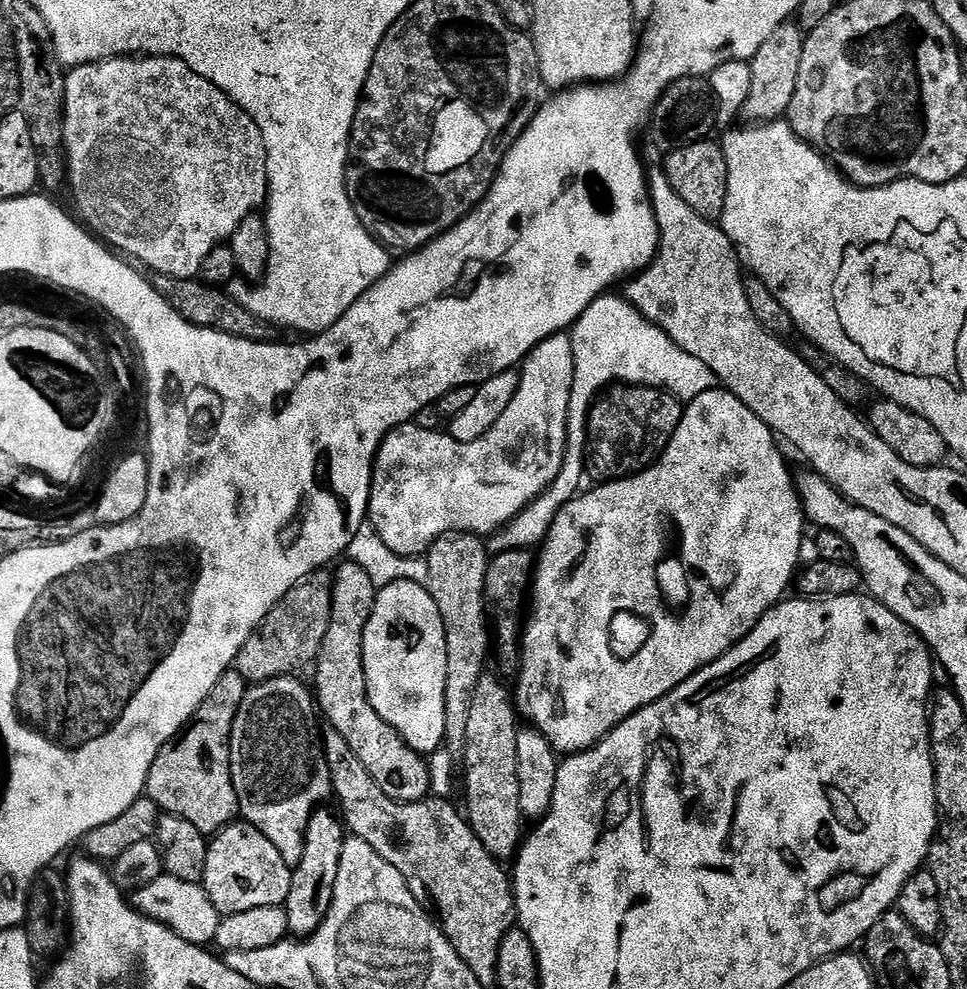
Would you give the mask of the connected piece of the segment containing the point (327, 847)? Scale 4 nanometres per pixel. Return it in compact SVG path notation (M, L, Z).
M318 810L308 823L304 835L302 862L293 871L288 901L282 905L288 914L288 930L293 937L312 936L322 926L334 898L334 882L338 882L338 866L342 862L342 846L346 828L335 811Z

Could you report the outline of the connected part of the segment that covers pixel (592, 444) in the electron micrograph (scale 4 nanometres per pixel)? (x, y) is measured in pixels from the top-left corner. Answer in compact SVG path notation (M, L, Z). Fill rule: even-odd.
M622 383L609 387L588 411L587 475L596 482L607 482L637 476L652 467L674 438L684 410L685 405L662 388Z

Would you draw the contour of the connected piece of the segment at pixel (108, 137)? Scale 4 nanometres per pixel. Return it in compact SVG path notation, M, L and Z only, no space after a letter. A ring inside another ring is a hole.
M137 54L135 56L112 56L108 60L96 60L92 64L78 64L71 69L64 77L64 155L66 157L66 177L67 187L72 190L72 196L76 199L76 208L84 215L83 223L101 241L107 242L113 249L119 250L121 253L129 252L133 256L133 261L141 260L148 268L153 268L153 273L162 276L173 276L179 280L191 280L199 277L202 262L206 262L206 254L210 254L210 250L214 250L220 244L231 241L234 230L238 230L238 222L242 222L242 218L253 215L257 210L265 207L268 198L268 155L266 154L266 146L264 139L260 133L260 127L250 118L250 114L246 114L238 107L230 97L225 94L218 86L214 86L214 82L210 82L206 78L202 78L202 74L198 74L194 70L190 70L190 66L186 66L186 62L182 62L177 56L149 56L147 54Z

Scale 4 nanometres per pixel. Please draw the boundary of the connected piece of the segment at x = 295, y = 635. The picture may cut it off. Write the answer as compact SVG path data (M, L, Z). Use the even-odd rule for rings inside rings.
M321 570L300 581L270 610L270 614L250 634L236 656L235 675L249 685L264 684L280 676L300 674L304 667L317 659L323 639L332 621L331 571Z

